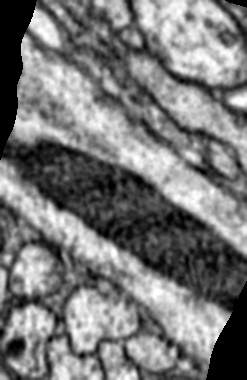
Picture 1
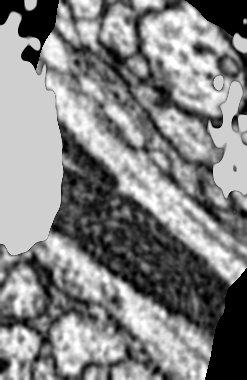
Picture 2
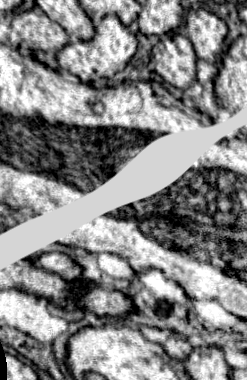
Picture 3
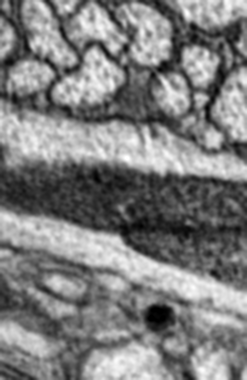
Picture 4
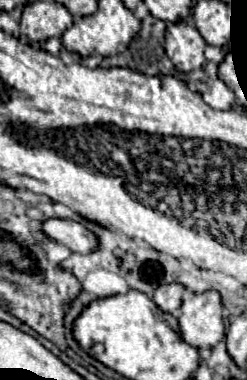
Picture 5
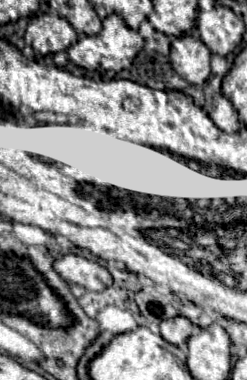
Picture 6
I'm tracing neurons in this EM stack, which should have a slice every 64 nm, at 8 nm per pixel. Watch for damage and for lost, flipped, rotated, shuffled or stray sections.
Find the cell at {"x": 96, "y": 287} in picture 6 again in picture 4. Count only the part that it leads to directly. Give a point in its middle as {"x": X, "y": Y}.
{"x": 62, "y": 285}

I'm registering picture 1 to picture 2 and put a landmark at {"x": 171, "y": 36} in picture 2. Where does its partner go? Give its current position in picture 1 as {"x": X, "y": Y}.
{"x": 162, "y": 6}

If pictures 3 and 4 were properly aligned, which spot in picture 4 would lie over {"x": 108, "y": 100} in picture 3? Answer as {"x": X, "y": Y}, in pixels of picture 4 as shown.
{"x": 102, "y": 134}

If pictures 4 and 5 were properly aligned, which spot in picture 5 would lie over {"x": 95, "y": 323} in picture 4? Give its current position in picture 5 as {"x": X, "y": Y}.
{"x": 87, "y": 271}

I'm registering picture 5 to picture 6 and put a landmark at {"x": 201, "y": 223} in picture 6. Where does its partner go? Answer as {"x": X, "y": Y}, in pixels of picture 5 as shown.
{"x": 199, "y": 183}

